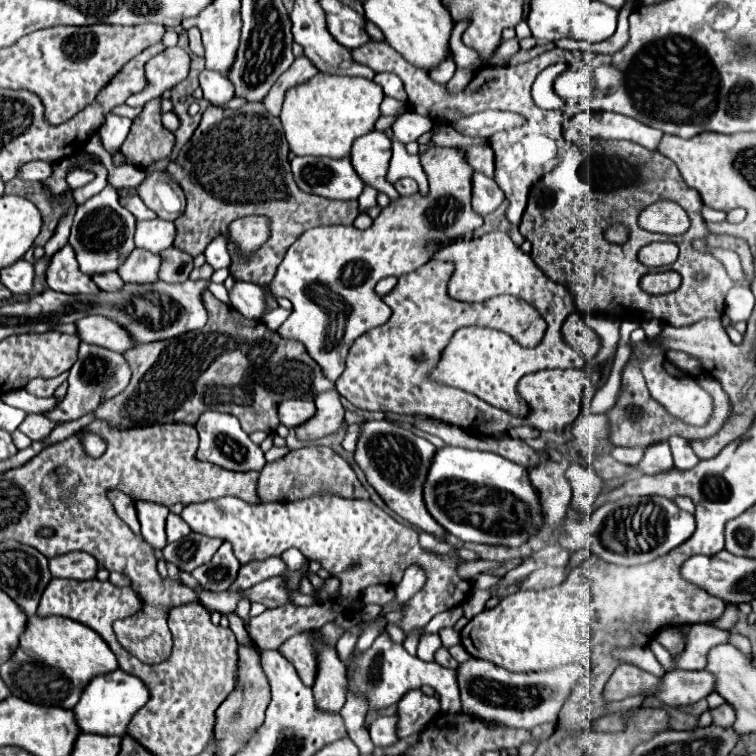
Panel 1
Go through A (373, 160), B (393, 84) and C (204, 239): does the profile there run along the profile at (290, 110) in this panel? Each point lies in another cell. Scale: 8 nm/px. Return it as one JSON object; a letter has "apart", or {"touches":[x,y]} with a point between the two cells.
{"A":{"touches":[359,138]},"B":{"touches":[380,86]},"C":{"touches":[284,133]}}

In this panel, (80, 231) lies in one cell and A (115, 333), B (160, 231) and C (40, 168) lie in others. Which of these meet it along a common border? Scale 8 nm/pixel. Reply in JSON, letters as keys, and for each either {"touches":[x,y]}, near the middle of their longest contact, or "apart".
{"A":"apart","B":{"touches":[134,234]},"C":"apart"}

